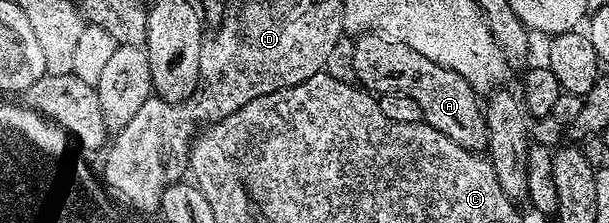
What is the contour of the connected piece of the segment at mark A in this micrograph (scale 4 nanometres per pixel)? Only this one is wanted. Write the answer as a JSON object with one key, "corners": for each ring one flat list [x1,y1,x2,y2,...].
{"corners":[[358,36,353,42,350,62,359,78,357,81,363,87,373,88,379,95,398,93,411,97,420,108,422,121,436,128,436,132,444,132,448,140,456,140,456,144,465,150,482,152,487,149,489,132,486,130,484,106,480,95,470,87,468,80,464,80,464,76,456,76,454,70,428,60,428,56,420,56,420,52,408,48,408,44,383,40,378,36]]}

